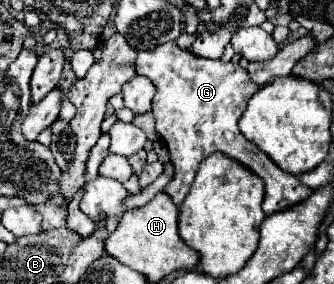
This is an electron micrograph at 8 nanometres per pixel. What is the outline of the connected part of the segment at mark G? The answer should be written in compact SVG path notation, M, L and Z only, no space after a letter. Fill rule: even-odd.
M168 42L156 46L154 50L138 52L134 68L136 74L150 78L152 84L158 88L152 102L152 114L156 120L156 132L166 144L174 166L174 178L168 182L164 192L172 198L176 206L180 206L186 198L200 162L214 152L222 152L238 160L264 182L266 194L262 210L266 216L278 210L288 210L314 192L312 188L304 186L296 176L282 172L264 152L256 150L256 146L244 140L244 136L240 134L238 120L244 114L248 100L258 90L258 86L250 80L248 72L240 64L224 64L222 60L200 58L190 50L180 48L176 42Z

